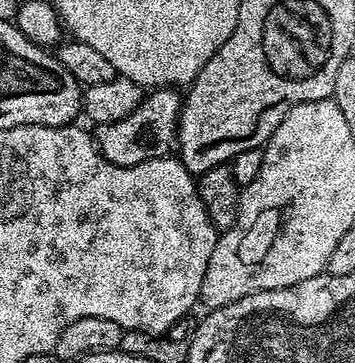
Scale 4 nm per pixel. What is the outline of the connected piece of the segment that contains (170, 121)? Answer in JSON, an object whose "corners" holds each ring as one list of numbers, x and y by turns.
{"corners":[[153,88,142,97,141,103,135,108,135,112,130,112,123,116,123,120,115,120,111,124,96,124,92,131,93,139,97,142,99,152,111,164,120,166,134,166,143,164,152,158,163,158,170,153,169,149,174,149,177,141,177,124,181,116,182,95,173,88]]}

